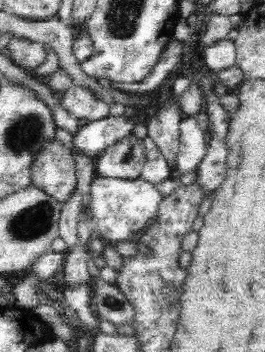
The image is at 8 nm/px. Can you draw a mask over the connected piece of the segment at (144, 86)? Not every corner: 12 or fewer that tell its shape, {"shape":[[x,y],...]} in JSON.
{"shape":[[170,40],[152,72],[138,83],[113,83],[121,91],[153,91],[180,61],[182,44]]}

